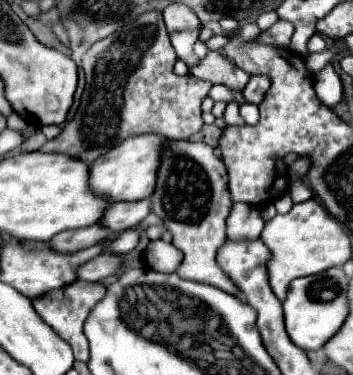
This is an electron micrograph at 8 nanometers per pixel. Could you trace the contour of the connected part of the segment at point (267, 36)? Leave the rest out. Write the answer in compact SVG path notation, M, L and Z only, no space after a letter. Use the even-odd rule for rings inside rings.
M278 19L270 29L262 31L254 39L254 43L258 43L258 45L270 45L270 47L276 47L276 49L286 49L290 45L292 33L294 33L294 25L284 21L284 19Z

